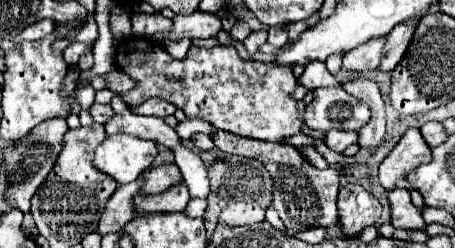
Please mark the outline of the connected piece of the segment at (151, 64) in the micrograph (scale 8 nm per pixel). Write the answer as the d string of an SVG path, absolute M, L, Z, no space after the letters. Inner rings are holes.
M123 37L123 39L119 39L119 41L115 43L115 65L117 65L117 69L121 69L123 73L127 73L127 75L135 81L135 87L133 87L131 91L127 91L127 93L121 95L121 99L123 99L127 105L133 105L133 107L135 107L135 105L145 103L145 101L151 99L151 97L161 97L161 99L173 103L177 109L185 111L185 115L187 115L189 119L203 119L203 121L209 121L213 127L217 127L217 129L221 129L221 131L229 131L229 133L239 135L239 137L249 137L249 139L259 139L259 141L282 142L284 137L286 139L301 131L303 121L301 120L299 111L297 111L297 103L291 99L291 93L293 93L293 89L295 89L295 85L297 85L297 79L295 79L295 75L293 75L293 71L291 71L289 65L273 65L273 63L259 63L259 61L251 61L251 59L241 59L241 57L237 55L235 47L231 47L231 45L229 45L229 47L213 47L213 49L191 47L189 53L187 53L187 57L185 57L183 61L179 61L179 59L173 59L161 45L151 45L151 41L149 41L149 39L143 39L143 37Z

